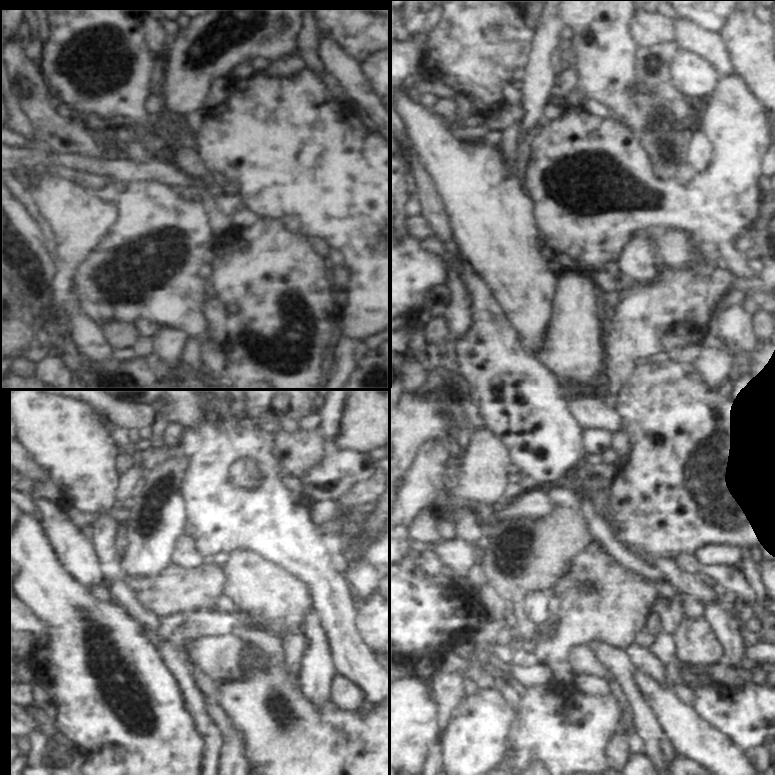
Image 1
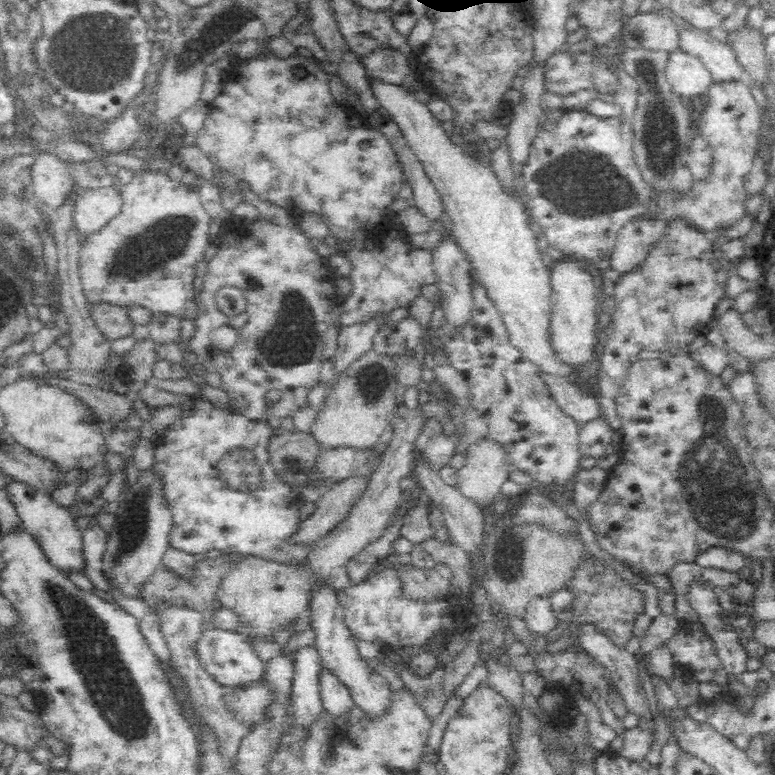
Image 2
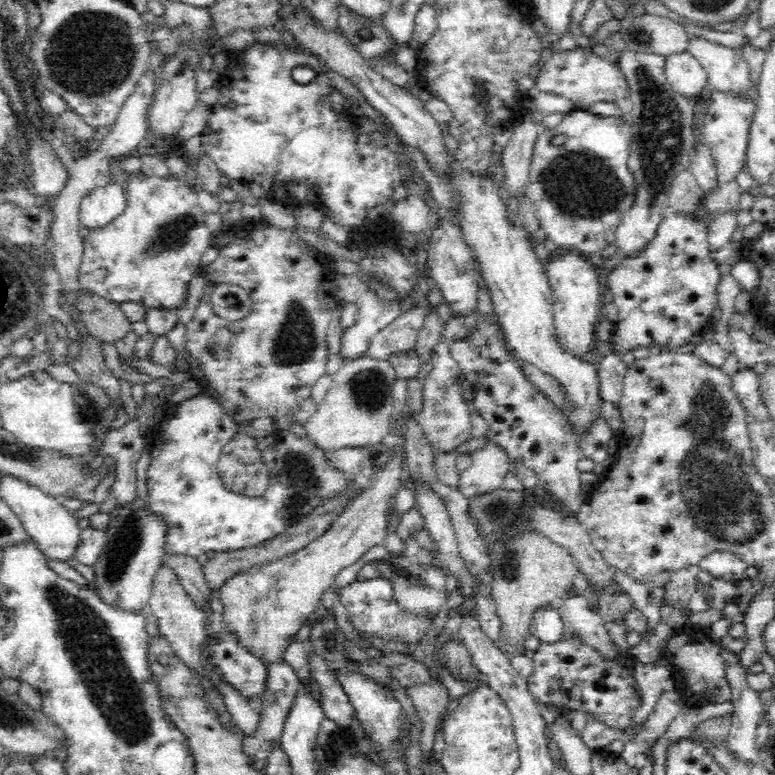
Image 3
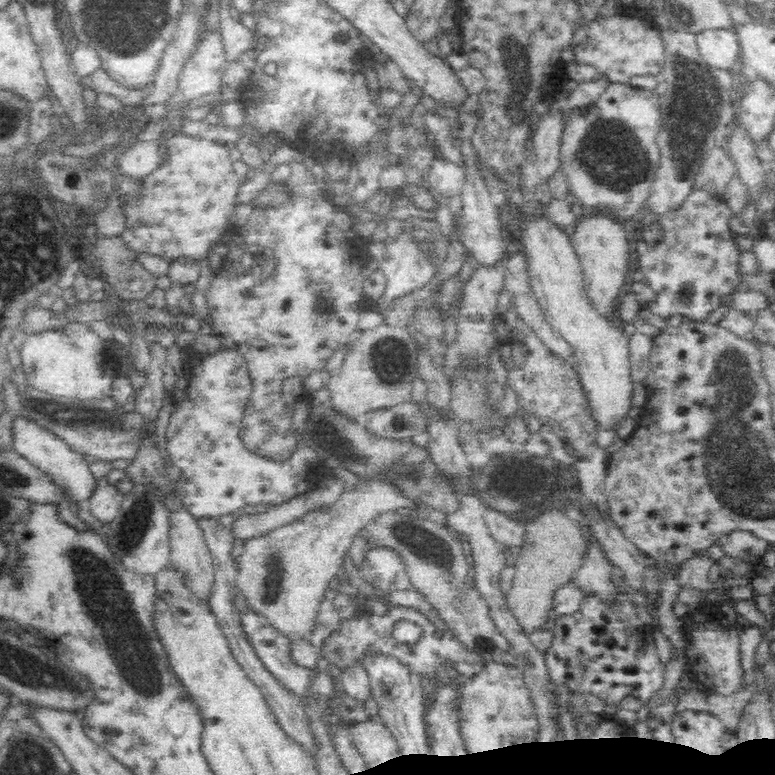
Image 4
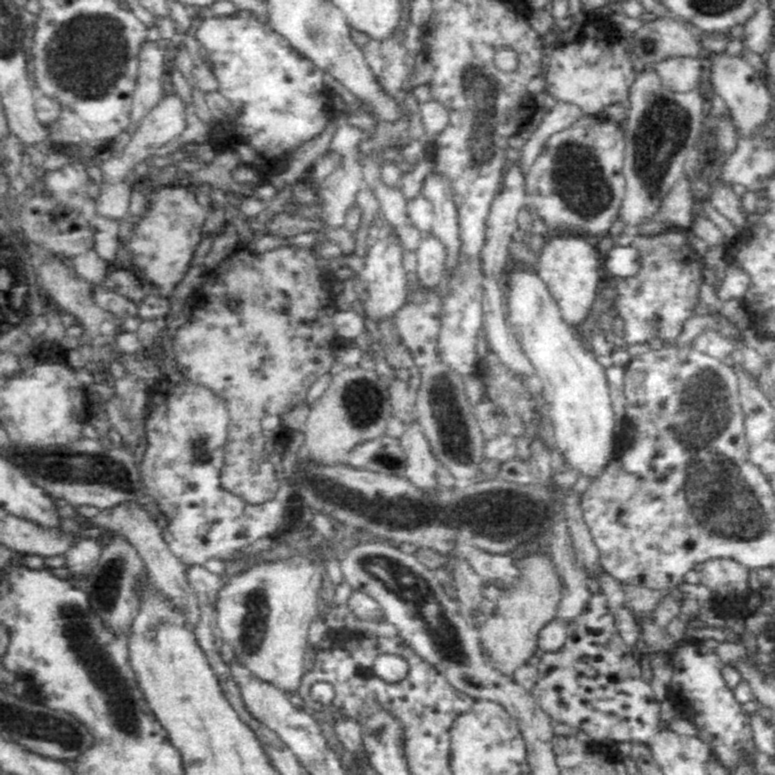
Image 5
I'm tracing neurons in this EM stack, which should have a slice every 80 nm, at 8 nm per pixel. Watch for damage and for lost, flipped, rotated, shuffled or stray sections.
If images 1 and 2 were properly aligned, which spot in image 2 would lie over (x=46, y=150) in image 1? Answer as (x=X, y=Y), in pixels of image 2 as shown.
(x=44, y=141)

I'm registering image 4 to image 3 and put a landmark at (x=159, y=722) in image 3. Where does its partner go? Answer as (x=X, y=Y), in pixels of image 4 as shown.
(x=174, y=679)

